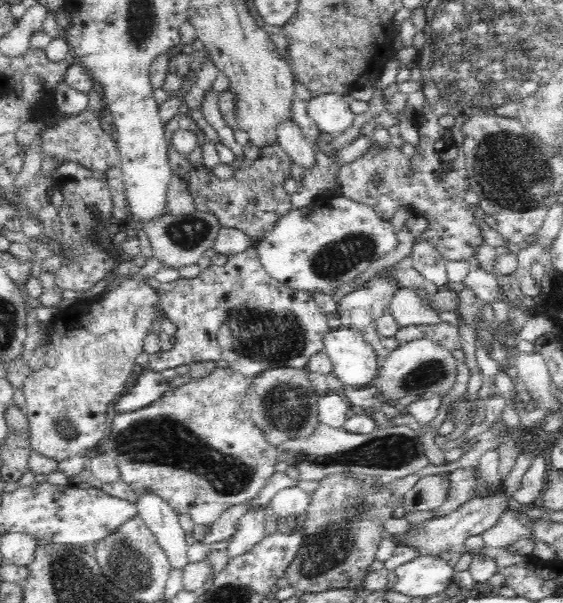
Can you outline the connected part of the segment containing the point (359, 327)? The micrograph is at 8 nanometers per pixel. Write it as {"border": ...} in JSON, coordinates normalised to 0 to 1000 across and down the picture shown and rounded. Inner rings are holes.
{"border":[[[709,434],[700,438],[694,446],[684,446],[677,453],[670,451],[664,458],[650,461],[643,478],[634,479],[611,493],[607,493],[599,504],[599,519],[606,532],[606,542],[622,546],[645,556],[670,582],[671,605],[684,599],[684,594],[702,579],[705,579],[710,569],[703,561],[677,559],[671,556],[668,547],[668,529],[680,526],[680,522],[691,517],[689,507],[693,506],[694,496],[702,493],[702,486],[714,476],[709,476],[709,469],[702,466],[702,449],[719,449],[723,446],[721,434]]]}

